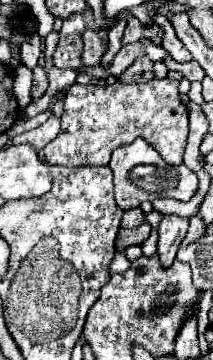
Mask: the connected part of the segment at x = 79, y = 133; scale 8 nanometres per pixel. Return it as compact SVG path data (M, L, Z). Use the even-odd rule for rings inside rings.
M153 78L143 84L115 82L111 86L71 84L65 92L65 112L61 122L61 134L51 140L43 152L49 164L67 168L103 166L117 146L131 144L139 136L145 138L167 164L179 166L189 134L187 108L179 100L179 80L171 78Z

